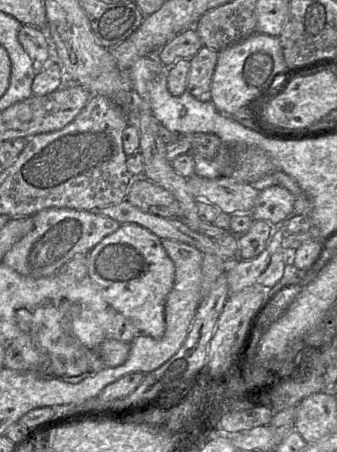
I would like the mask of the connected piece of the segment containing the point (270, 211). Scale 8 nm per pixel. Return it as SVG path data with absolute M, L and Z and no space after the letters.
M274 185L260 191L251 216L272 225L286 221L294 211L295 197L286 188Z

